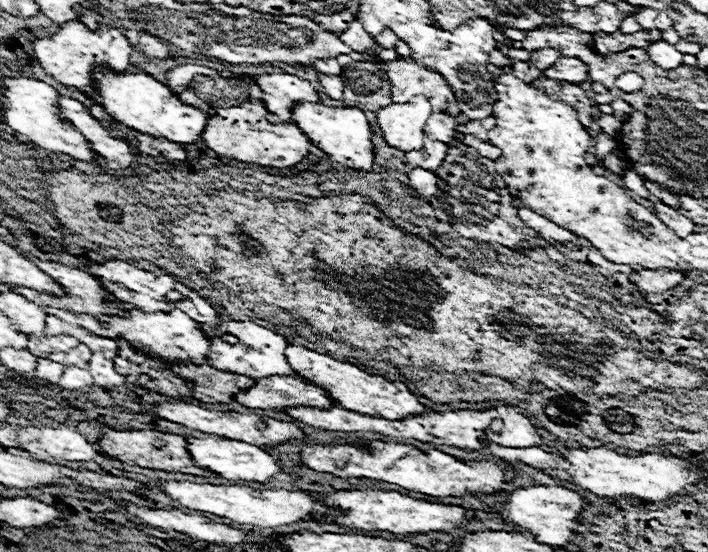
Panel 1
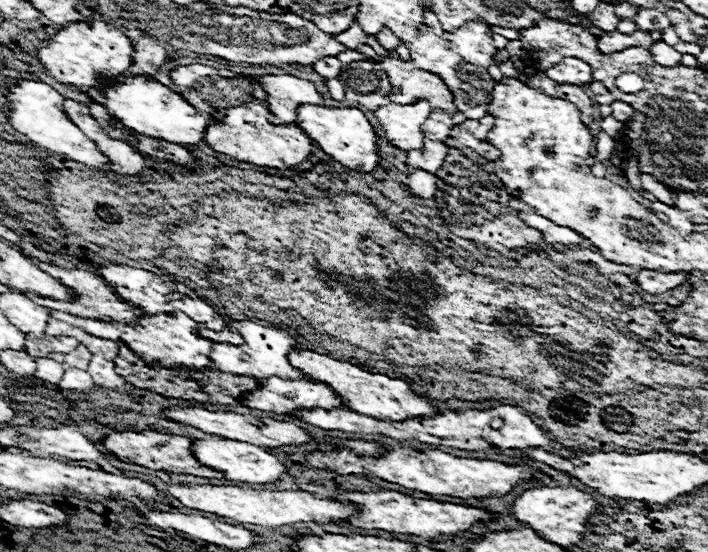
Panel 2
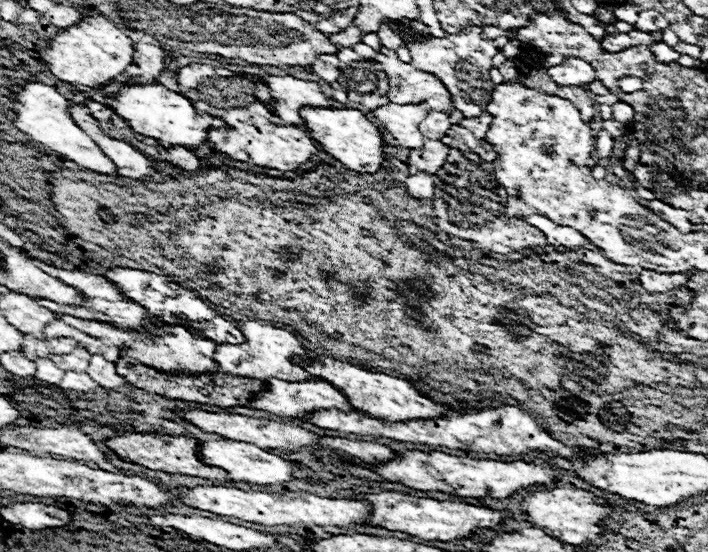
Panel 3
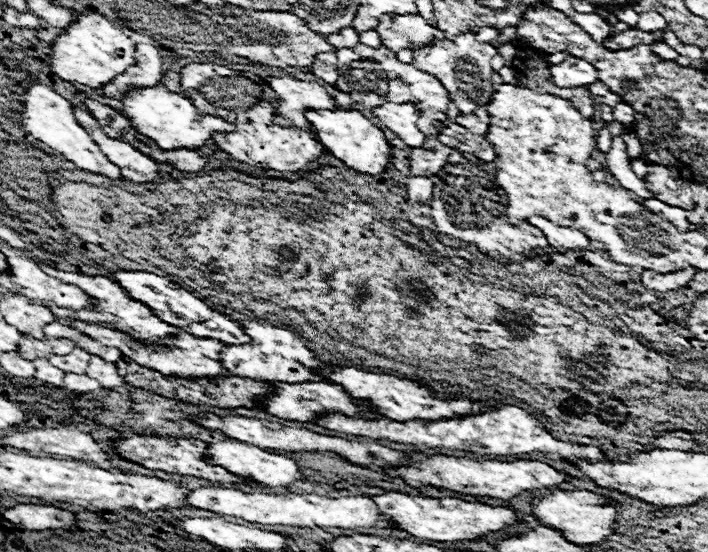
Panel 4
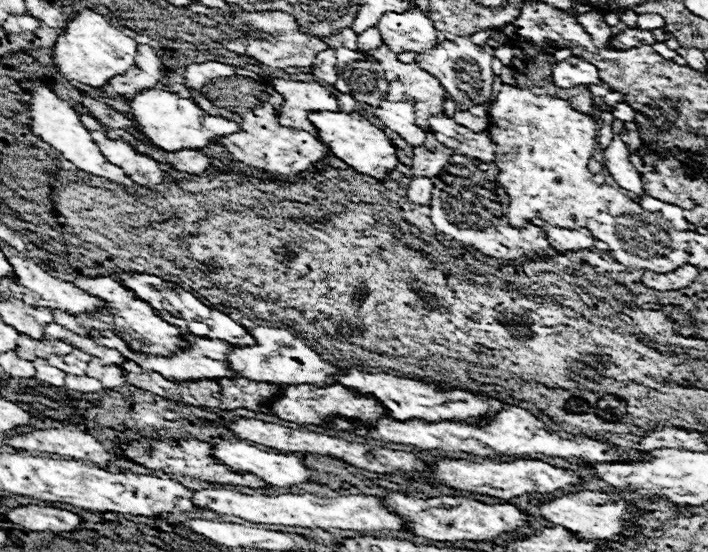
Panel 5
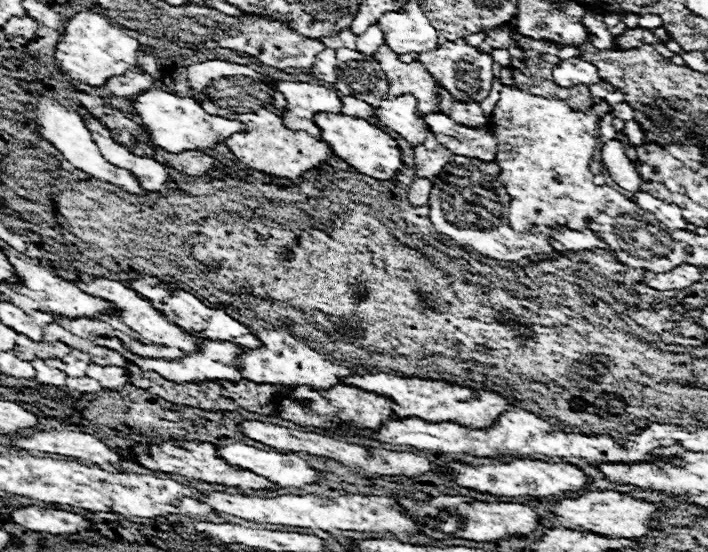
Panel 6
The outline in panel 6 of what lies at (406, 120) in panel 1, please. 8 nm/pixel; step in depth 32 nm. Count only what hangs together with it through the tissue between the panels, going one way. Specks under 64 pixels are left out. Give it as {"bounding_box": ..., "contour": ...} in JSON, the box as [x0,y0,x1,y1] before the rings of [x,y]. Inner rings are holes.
{"bounding_box":[374,96,428,146],"contour":[[[414,96],[382,100],[382,104],[378,108],[374,108],[374,114],[380,118],[380,122],[384,126],[398,132],[412,146],[424,144],[424,140],[428,136],[428,128],[416,116],[416,98]]]}

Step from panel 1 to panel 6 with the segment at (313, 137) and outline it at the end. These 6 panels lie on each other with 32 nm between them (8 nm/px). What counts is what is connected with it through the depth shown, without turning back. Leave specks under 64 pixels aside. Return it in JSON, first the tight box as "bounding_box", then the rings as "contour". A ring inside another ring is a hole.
{"bounding_box":[314,112,400,180],"contour":[[[318,112],[314,114],[314,124],[320,128],[320,138],[332,148],[334,156],[342,158],[346,164],[350,164],[356,172],[372,176],[376,180],[390,180],[396,170],[400,170],[400,148],[394,138],[390,138],[386,132],[376,128],[374,124],[366,122],[358,116],[348,114],[330,114],[330,112]]]}

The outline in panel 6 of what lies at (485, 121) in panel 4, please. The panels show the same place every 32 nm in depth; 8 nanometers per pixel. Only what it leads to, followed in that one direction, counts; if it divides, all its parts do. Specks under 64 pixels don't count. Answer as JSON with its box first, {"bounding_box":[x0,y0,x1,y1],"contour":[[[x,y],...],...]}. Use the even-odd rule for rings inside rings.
{"bounding_box":[452,102,486,128],"contour":[[[454,102],[452,106],[452,120],[470,126],[470,128],[484,128],[486,126],[486,116],[480,108],[480,104],[464,104],[464,102]]]}

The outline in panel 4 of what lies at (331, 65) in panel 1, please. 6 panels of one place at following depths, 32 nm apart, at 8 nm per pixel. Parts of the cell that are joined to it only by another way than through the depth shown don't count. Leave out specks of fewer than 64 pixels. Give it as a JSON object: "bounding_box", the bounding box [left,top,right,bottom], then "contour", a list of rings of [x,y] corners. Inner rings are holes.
{"bounding_box":[312,52,338,84],"contour":[[[332,52],[332,54],[320,54],[318,60],[316,60],[314,66],[312,66],[312,72],[314,72],[318,78],[326,80],[328,84],[334,84],[336,78],[338,78],[336,54],[334,54],[334,52]]]}

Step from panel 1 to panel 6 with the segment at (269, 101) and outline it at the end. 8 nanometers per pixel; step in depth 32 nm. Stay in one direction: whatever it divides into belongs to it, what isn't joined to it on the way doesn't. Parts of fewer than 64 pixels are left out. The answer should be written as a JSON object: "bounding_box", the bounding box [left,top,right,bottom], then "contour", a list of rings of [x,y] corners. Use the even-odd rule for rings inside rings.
{"bounding_box":[272,80,342,138],"contour":[[[274,80],[272,84],[286,98],[286,108],[284,108],[282,118],[288,128],[306,130],[306,132],[310,132],[310,136],[318,138],[320,130],[316,128],[316,124],[312,124],[312,120],[310,120],[312,114],[342,110],[338,94],[320,84],[284,82],[284,80]]]}

